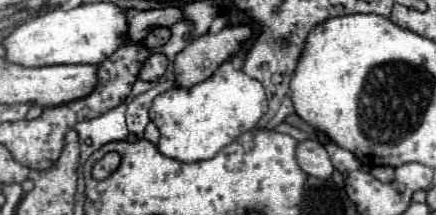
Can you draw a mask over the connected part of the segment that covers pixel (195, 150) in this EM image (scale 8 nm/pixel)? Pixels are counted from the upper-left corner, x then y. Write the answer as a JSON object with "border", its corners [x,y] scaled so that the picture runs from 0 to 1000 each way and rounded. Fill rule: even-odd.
{"border":[[[521,284],[475,377],[433,414],[401,405],[351,460],[346,563],[369,609],[365,702],[378,730],[397,730],[424,758],[466,749],[493,730],[516,674],[539,656],[562,609],[589,591],[589,563],[612,516],[612,451],[603,395],[562,349],[553,321],[534,321]]]}

